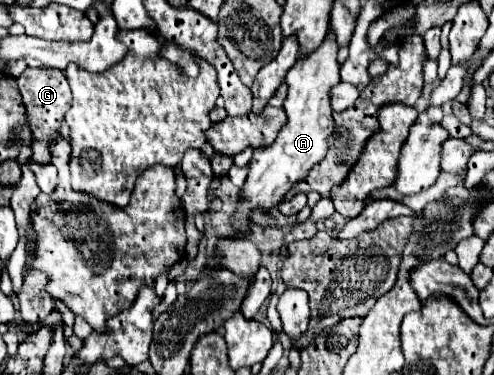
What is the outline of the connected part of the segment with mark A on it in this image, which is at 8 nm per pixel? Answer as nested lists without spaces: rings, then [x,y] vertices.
[[[328,35],[324,43],[318,47],[318,51],[304,57],[302,61],[298,59],[296,65],[288,71],[286,75],[288,97],[284,101],[284,111],[286,111],[288,121],[280,129],[280,135],[270,147],[254,149],[252,153],[252,159],[248,165],[248,177],[244,181],[244,187],[240,189],[238,207],[230,223],[238,233],[248,235],[250,223],[252,223],[250,213],[254,209],[272,211],[274,207],[278,207],[284,201],[286,193],[292,189],[292,185],[308,177],[310,169],[316,163],[320,163],[320,159],[324,159],[328,151],[326,139],[334,133],[328,91],[336,83],[340,83],[340,65],[336,61],[336,55],[338,55],[338,45],[332,39],[332,35]]]

